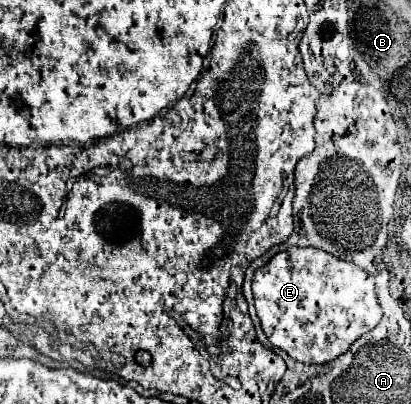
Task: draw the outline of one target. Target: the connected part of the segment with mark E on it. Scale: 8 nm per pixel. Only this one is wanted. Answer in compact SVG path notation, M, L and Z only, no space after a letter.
M292 247L274 255L266 269L254 273L252 291L268 341L302 363L336 359L382 319L374 279L354 263L314 247Z

